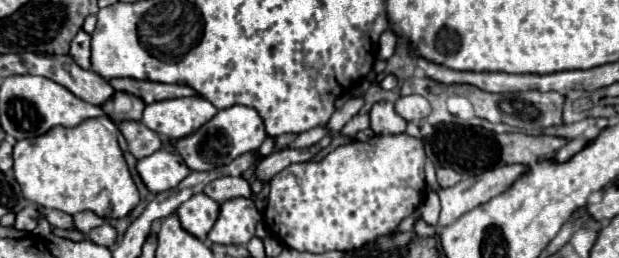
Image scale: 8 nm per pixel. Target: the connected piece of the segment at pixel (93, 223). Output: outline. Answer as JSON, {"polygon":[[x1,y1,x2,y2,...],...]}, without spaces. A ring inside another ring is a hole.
{"polygon":[[80,212,74,216,74,228,80,230,82,234,88,234,92,228,102,224,104,224,104,218,98,218,94,212]]}

